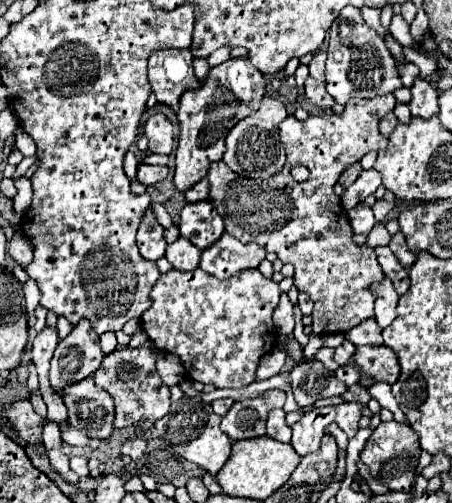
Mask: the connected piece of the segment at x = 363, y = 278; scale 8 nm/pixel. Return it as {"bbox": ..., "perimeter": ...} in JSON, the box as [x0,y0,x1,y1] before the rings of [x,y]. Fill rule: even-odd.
{"bbox":[207,95,397,335],"perimeter":[[[385,95],[385,97],[375,97],[375,99],[351,99],[351,103],[345,105],[345,111],[343,111],[341,115],[333,115],[333,113],[331,113],[331,115],[309,115],[305,121],[299,121],[299,119],[295,119],[293,115],[289,115],[289,117],[279,125],[281,143],[285,145],[285,151],[287,151],[287,163],[285,163],[283,169],[277,171],[273,177],[261,181],[261,185],[259,185],[257,181],[243,179],[241,175],[235,175],[223,161],[213,163],[213,165],[211,165],[211,171],[209,171],[209,175],[207,175],[207,179],[209,179],[209,183],[211,183],[209,201],[211,201],[211,205],[217,209],[217,213],[223,217],[223,221],[225,221],[225,231],[227,231],[229,235],[233,235],[235,239],[243,241],[243,243],[257,243],[257,245],[263,247],[265,251],[273,251],[283,263],[291,263],[291,265],[295,267],[295,285],[297,285],[297,289],[299,289],[299,291],[305,291],[305,293],[311,297],[311,301],[315,303],[313,313],[311,313],[311,317],[313,317],[313,325],[311,325],[311,327],[313,327],[313,335],[347,333],[351,327],[355,327],[355,325],[359,325],[359,323],[363,323],[363,321],[367,321],[367,319],[373,317],[375,295],[369,291],[369,287],[371,287],[373,283],[379,283],[379,281],[383,279],[383,271],[381,271],[381,267],[379,267],[379,263],[377,263],[375,251],[373,251],[369,245],[357,245],[357,243],[353,241],[353,229],[351,229],[351,225],[349,225],[349,217],[347,217],[347,213],[341,213],[341,211],[343,211],[341,199],[339,199],[339,195],[335,195],[333,187],[335,187],[337,179],[341,177],[341,173],[343,173],[349,165],[361,161],[361,157],[363,157],[365,153],[369,153],[369,151],[373,151],[373,149],[385,149],[385,147],[387,147],[389,139],[379,133],[379,121],[381,121],[387,113],[391,113],[391,111],[395,109],[395,105],[397,105],[395,97],[393,97],[393,95]],[[297,163],[301,163],[301,165],[305,165],[305,167],[309,169],[309,179],[307,179],[307,181],[297,183],[297,181],[291,179],[291,173],[289,173],[289,171],[291,171],[291,167],[297,165]]]}

